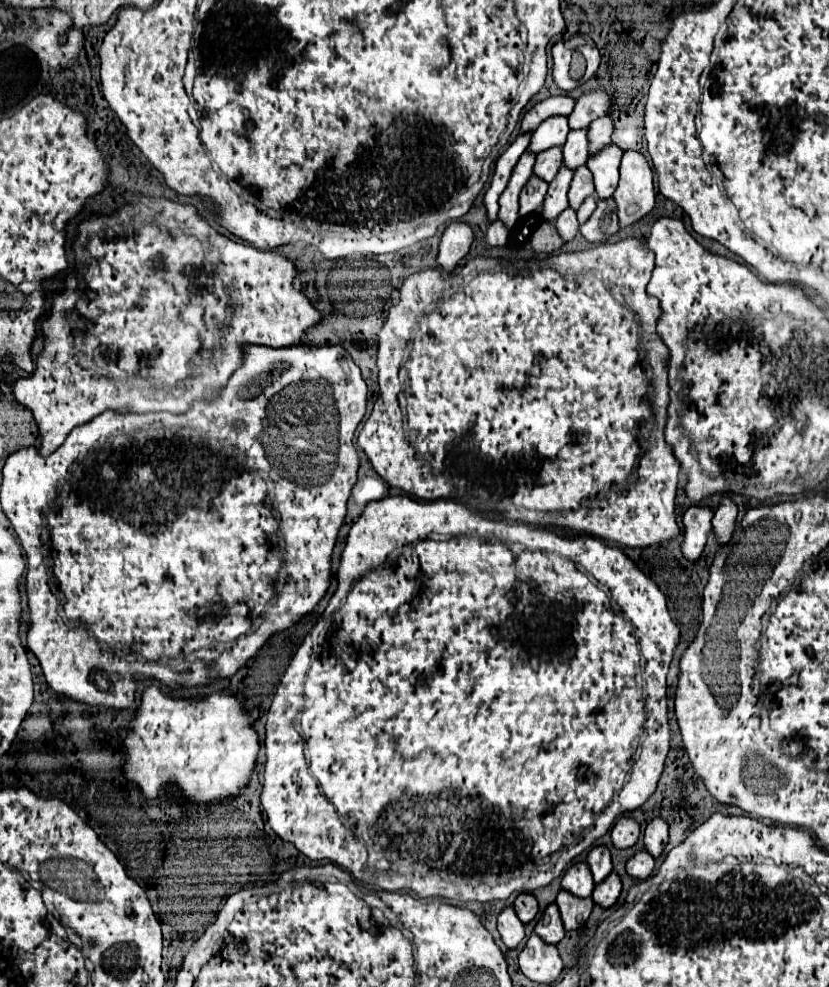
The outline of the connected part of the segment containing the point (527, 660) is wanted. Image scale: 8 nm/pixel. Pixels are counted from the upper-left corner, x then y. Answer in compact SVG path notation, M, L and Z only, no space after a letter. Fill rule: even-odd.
M397 495L371 501L349 531L347 543L341 553L341 567L337 571L337 589L329 599L327 609L319 617L315 629L303 639L303 643L325 643L325 651L321 651L321 655L315 655L317 649L299 649L295 653L295 659L287 667L269 707L265 725L267 765L261 793L267 823L283 841L293 843L305 857L345 867L355 879L383 891L411 889L419 897L447 897L457 901L487 903L495 899L507 899L513 891L521 893L525 891L525 887L543 887L547 883L535 881L533 877L537 875L537 871L549 871L549 867L557 863L559 855L559 859L563 857L565 861L561 863L561 867L555 869L557 873L553 873L553 877L559 877L579 853L587 851L595 839L611 829L619 815L641 807L651 797L663 771L665 757L669 753L671 737L667 721L665 677L671 655L679 643L679 629L667 611L667 599L659 591L659 587L651 579L647 579L621 549L609 547L593 537L559 537L558 532L543 527L507 523L499 517L496 521L490 517L487 519L465 504L453 503L447 499L423 503L407 495ZM303 687L305 707L301 711L301 693L297 691L301 691ZM343 819L345 823L349 823L349 827L371 831L371 841L366 841L366 833L349 833Z

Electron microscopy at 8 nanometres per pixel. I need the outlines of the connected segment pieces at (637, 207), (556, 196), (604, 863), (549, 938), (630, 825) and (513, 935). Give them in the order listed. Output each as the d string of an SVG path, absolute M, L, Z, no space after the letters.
M625 151L621 161L621 179L613 199L619 209L621 227L639 221L655 205L653 173L645 155L639 151Z
M561 167L555 175L553 183L549 183L549 191L543 201L543 217L545 221L555 219L565 207L567 207L567 191L571 185L575 171L569 171L569 167Z
M597 845L587 853L587 863L591 867L593 879L595 883L601 883L611 871L613 871L613 863L611 863L611 853L605 845Z
M555 903L547 905L543 917L541 917L539 923L535 925L535 933L537 933L543 941L547 941L547 943L551 943L551 945L557 945L557 943L563 939L565 927L563 927L563 923L561 923L561 917L559 917L559 911L557 911L557 905L555 905Z
M621 817L615 823L613 831L611 831L613 845L617 849L625 849L625 847L635 845L637 839L639 839L639 829L641 829L641 825L639 825L637 819L633 819L633 817Z
M505 907L505 909L499 913L497 927L499 927L499 933L501 933L503 943L505 943L509 949L519 947L519 943L521 943L523 937L525 937L525 931L523 931L523 923L521 923L521 919L517 919L513 907Z

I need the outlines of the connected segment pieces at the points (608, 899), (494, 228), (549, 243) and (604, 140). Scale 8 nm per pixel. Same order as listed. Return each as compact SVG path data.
M613 871L613 873L605 879L605 883L595 885L595 891L593 891L591 897L593 897L593 901L599 903L601 907L611 907L611 905L617 901L619 893L621 893L621 879L619 879L619 875Z
M497 217L497 219L487 227L485 241L487 241L489 245L505 245L507 235L509 235L509 229L507 229L505 223L501 223L501 219Z
M541 223L531 235L531 247L537 253L553 253L563 245L561 235L557 235L555 223Z
M605 115L601 119L595 119L589 125L589 143L591 143L589 153L595 153L601 147L605 147L607 143L611 143L613 129L615 129L615 123L613 123L613 117L611 115Z

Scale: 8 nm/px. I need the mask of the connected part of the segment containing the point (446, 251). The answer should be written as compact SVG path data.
M455 221L443 229L437 261L445 273L451 273L455 269L455 265L467 255L471 243L473 243L473 231L467 223Z

